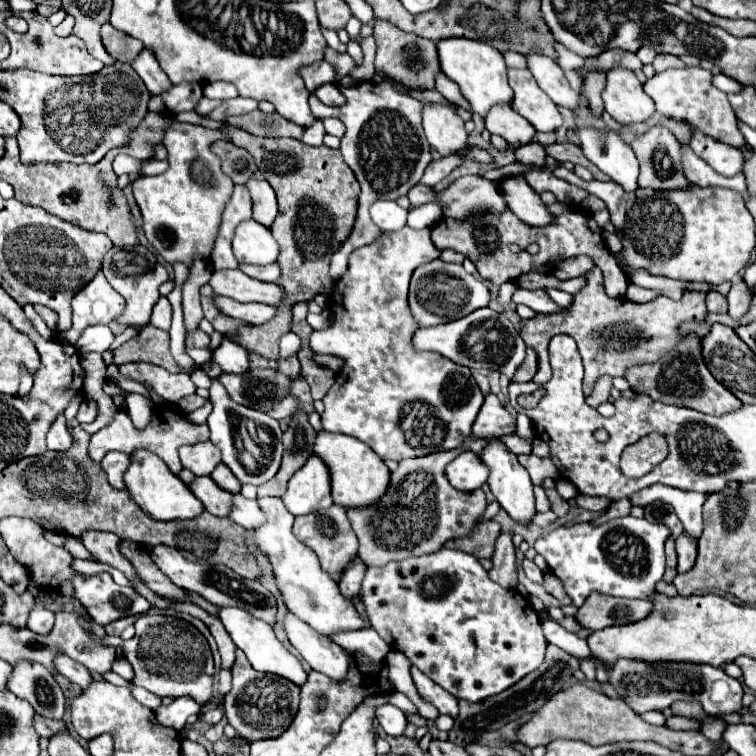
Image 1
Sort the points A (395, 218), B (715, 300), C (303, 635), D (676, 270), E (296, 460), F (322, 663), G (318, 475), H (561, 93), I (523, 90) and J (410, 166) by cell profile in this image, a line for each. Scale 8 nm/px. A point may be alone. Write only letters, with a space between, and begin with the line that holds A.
A
B
C F
D
E
G
H
I
J

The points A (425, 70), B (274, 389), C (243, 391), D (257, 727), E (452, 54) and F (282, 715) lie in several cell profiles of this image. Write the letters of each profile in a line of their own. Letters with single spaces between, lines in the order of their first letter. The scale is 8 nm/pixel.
A
B C
D F
E

